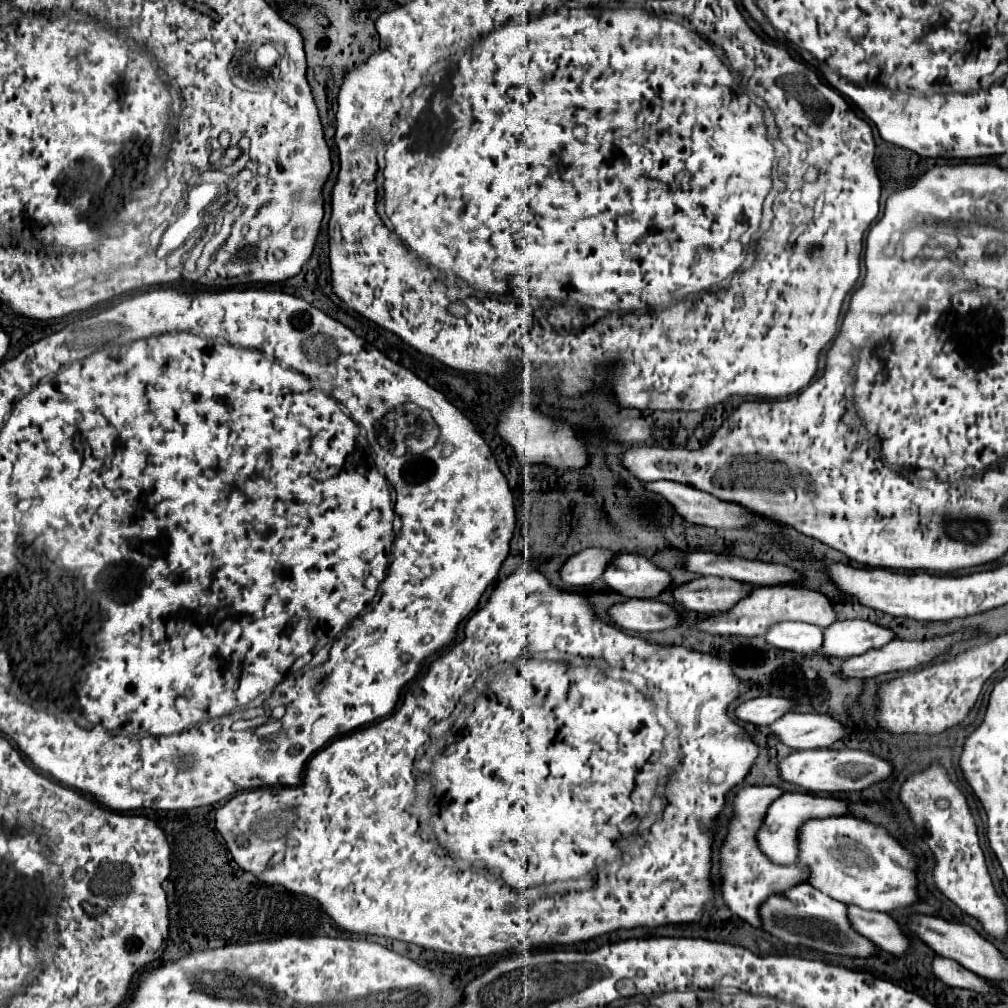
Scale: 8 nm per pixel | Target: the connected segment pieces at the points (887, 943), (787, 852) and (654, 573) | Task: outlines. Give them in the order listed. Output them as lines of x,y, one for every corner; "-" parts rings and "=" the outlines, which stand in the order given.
848,906
850,920
856,932
878,944
884,952
894,956
902,956
910,948
908,934
900,928
900,924
884,912
866,912
858,906
=
784,794
780,796
770,808
768,816
764,818
764,826
760,828
758,840
760,840
760,850
772,858
772,862
780,864
794,864
798,860
798,830
806,820
814,818
830,818
830,816
846,816
850,814
852,802
846,798
836,798
836,796
818,796
818,794
=
642,554
616,556
602,578
626,598
656,598
672,584
672,576

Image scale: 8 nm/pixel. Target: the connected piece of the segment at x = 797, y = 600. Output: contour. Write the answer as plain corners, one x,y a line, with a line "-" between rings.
762,586
762,588
754,588
748,598
740,600
726,614
714,614
712,618
706,618
696,626
704,632
712,632
720,636
734,636
734,634
736,636
764,636
774,624
780,624
786,620
808,622
820,628
828,628
830,624
838,620
838,616
834,612
834,604
822,592
796,588
796,586

